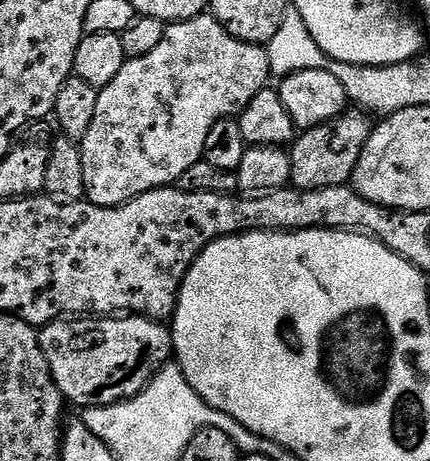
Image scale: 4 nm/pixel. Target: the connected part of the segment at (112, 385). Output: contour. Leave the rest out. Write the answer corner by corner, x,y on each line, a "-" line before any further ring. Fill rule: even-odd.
83,316
78,320
60,320
51,322
48,326
39,330
39,343
45,352
45,360
49,360
49,372
53,376
53,380
57,384
57,388
62,392
64,399
68,403
76,402
79,408
88,406
108,406
109,404
117,404
124,402
127,398
135,398
139,393
151,383
151,378
162,366
168,365
173,358
173,347
171,344
170,329
162,321
153,318
140,318
138,316
118,316
119,318
111,318
112,316

